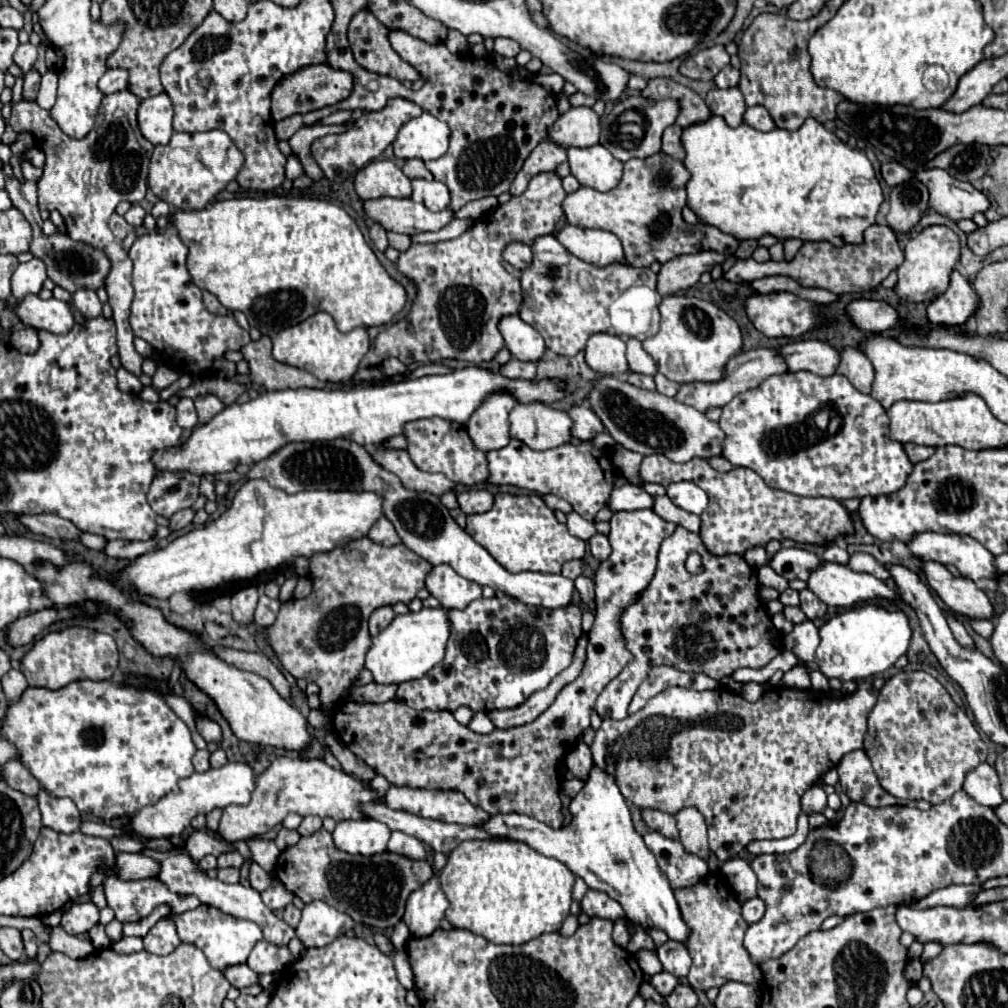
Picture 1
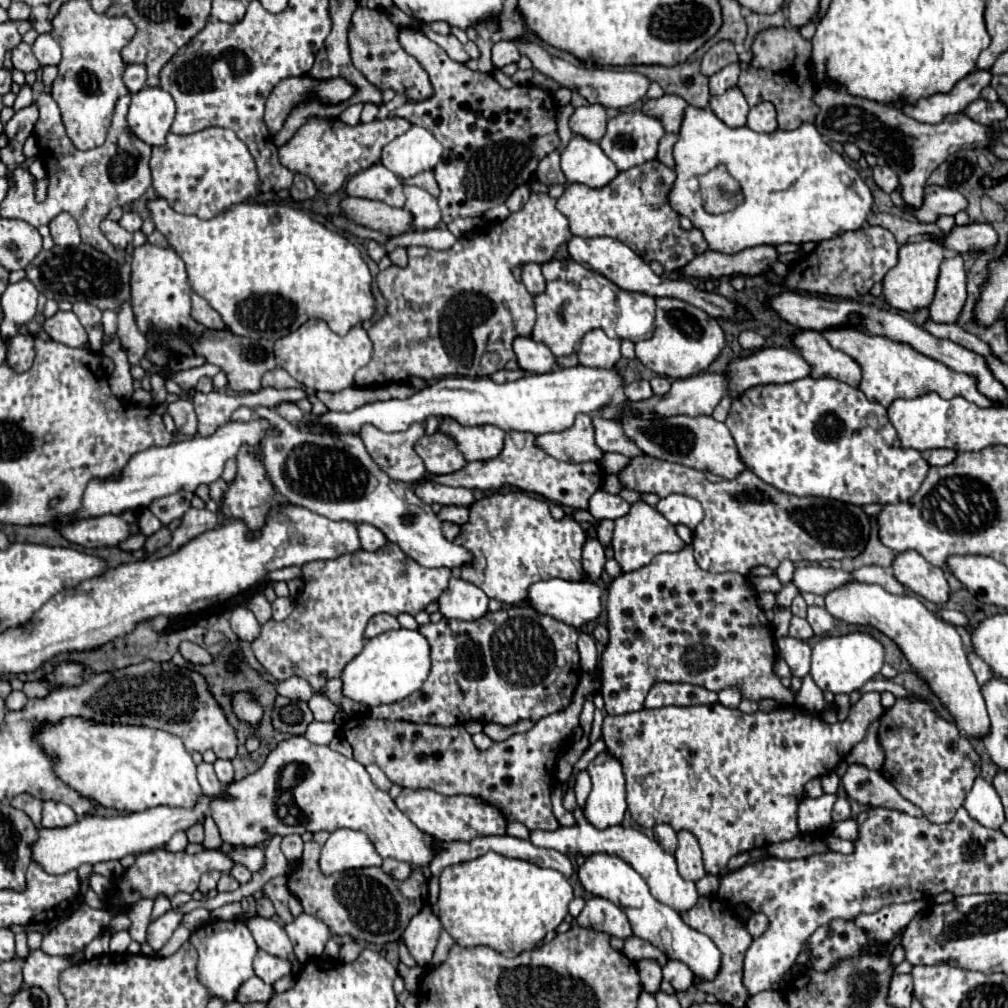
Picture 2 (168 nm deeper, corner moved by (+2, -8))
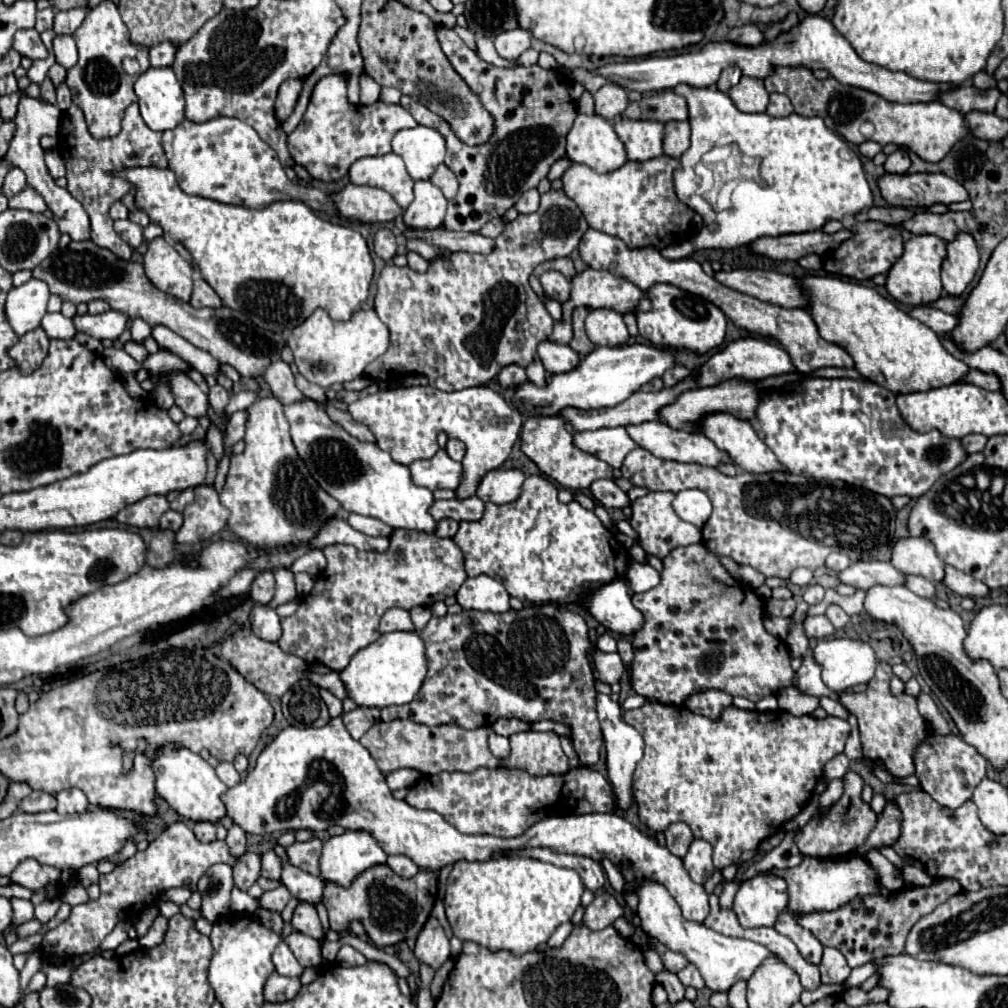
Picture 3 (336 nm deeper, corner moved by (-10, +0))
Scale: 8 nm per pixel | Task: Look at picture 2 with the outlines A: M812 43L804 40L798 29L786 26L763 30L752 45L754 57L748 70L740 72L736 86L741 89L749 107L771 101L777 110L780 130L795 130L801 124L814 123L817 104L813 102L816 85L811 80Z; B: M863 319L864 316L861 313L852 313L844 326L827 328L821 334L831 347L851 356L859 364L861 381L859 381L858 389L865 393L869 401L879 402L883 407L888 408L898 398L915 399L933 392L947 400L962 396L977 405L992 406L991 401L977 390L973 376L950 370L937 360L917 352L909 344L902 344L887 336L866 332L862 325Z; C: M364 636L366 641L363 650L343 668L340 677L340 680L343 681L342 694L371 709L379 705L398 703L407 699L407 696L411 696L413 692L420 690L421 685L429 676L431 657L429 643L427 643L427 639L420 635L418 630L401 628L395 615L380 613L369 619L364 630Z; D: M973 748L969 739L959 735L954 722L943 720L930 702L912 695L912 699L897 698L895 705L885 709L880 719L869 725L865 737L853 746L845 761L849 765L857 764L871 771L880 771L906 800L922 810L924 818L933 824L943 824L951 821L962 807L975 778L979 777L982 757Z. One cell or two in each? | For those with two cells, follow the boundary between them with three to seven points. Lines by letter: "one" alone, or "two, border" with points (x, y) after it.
A: one
B: one
C: two, border (400, 628), (384, 631), (366, 639)
D: two, border (880, 719), (878, 737), (882, 750), (885, 753), (881, 771)

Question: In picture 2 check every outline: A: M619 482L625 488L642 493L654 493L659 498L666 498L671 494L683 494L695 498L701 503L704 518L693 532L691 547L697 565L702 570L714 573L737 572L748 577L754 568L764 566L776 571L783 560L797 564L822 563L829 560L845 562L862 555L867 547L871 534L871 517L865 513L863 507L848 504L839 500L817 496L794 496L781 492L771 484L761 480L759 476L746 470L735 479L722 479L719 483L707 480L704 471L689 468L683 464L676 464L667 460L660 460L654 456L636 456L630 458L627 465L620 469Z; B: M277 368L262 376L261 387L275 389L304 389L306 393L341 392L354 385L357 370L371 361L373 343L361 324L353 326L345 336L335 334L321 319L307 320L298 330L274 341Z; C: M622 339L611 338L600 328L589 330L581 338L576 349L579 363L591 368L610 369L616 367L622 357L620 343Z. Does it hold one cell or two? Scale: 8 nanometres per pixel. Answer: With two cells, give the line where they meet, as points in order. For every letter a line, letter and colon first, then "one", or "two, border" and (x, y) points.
A: one
B: two, border (277, 367), (282, 367), (295, 380), (314, 392)
C: one

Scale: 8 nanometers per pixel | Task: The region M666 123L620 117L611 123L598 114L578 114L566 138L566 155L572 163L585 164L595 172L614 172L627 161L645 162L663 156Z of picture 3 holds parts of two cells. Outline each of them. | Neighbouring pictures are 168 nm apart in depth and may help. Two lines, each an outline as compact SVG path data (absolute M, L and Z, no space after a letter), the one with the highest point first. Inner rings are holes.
M578 114L566 138L566 155L572 163L585 164L595 172L614 172L627 163L627 151L611 123L598 114Z
M620 117L614 130L627 151L628 161L645 162L663 156L666 123Z

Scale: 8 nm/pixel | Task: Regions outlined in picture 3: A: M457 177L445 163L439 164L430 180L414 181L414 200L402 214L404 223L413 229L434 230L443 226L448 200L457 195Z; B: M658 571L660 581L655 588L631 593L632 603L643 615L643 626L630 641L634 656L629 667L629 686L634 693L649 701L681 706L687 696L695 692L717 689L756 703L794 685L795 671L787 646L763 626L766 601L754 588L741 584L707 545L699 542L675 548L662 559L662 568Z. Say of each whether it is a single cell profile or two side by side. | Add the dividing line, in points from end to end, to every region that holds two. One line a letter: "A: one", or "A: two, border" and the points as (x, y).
A: two, border (429, 181), (441, 190), (442, 195), (447, 200)
B: one

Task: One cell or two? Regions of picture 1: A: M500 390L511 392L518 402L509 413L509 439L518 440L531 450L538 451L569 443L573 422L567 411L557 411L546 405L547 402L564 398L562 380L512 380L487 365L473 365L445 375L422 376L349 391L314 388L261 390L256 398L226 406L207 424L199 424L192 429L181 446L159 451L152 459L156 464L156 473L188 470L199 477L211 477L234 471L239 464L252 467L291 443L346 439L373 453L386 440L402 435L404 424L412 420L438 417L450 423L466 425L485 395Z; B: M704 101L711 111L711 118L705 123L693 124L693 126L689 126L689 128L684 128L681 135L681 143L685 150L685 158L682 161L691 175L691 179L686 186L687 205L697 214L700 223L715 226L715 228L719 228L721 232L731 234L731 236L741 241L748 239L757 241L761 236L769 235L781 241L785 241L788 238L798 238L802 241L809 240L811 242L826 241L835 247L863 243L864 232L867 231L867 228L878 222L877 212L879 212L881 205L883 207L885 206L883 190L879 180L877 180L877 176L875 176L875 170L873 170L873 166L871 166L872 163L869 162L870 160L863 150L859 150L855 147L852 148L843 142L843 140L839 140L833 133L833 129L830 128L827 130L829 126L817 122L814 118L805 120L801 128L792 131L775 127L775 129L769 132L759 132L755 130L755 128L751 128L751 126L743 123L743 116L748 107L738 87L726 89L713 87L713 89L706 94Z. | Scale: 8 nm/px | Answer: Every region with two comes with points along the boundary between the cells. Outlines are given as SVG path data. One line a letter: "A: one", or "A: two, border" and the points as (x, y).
A: two, border (518, 403), (528, 401), (545, 403)
B: two, border (712, 115), (718, 115), (728, 125), (733, 127), (742, 123)

